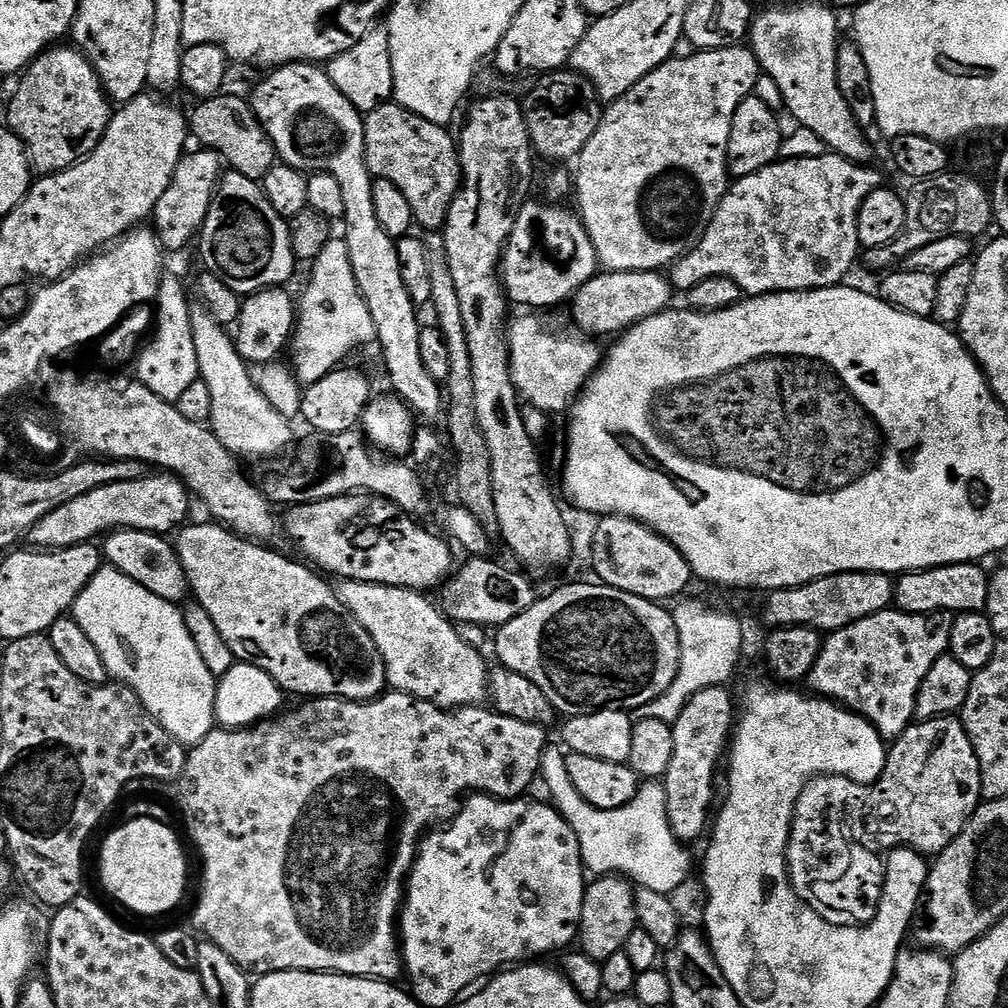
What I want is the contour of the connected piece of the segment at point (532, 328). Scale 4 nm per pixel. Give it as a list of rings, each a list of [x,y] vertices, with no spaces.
[[[524,315],[528,316],[520,316],[516,321],[513,319],[506,328],[506,351],[512,384],[517,393],[538,410],[547,414],[567,413],[576,397],[584,391],[593,372],[600,367],[602,348],[600,352],[597,341],[587,335],[567,336],[564,332],[551,332],[536,317],[539,315]]]

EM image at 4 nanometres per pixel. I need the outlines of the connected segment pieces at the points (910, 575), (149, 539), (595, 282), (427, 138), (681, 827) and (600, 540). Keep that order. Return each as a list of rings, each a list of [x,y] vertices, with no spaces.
[[[979,563],[971,564],[947,564],[941,568],[928,568],[925,572],[906,572],[895,581],[896,595],[894,604],[901,612],[947,612],[959,614],[961,612],[984,612],[988,601],[988,577],[987,571],[980,569]]]
[[[121,528],[107,533],[102,540],[102,556],[111,567],[134,578],[138,586],[146,586],[146,590],[150,590],[150,594],[158,594],[158,598],[169,600],[175,605],[179,605],[180,600],[189,599],[190,589],[186,570],[176,556],[173,541],[161,533],[143,532],[133,528]]]
[[[600,270],[594,278],[590,278],[590,282],[586,282],[572,296],[570,300],[572,320],[580,327],[577,329],[589,337],[598,338],[602,335],[611,337],[613,334],[625,332],[627,328],[633,328],[635,324],[654,314],[669,311],[671,304],[668,303],[671,302],[672,296],[674,297],[674,289],[671,279],[663,271]]]
[[[395,102],[379,104],[374,111],[364,116],[364,157],[368,173],[374,178],[394,182],[394,186],[402,190],[406,202],[410,202],[413,221],[419,227],[421,224],[424,230],[443,229],[450,206],[460,188],[458,140],[453,133],[451,136],[448,131],[445,125],[430,122]]]
[[[724,686],[698,690],[672,724],[674,758],[670,758],[670,770],[666,770],[662,778],[662,806],[670,818],[674,834],[685,846],[691,845],[691,840],[698,839],[703,832],[705,835],[710,828],[710,817],[714,812],[712,799],[716,796],[716,767],[719,764],[721,767],[722,757],[729,747],[734,732],[734,717],[738,712],[738,708],[732,705],[728,690]]]
[[[613,514],[603,517],[599,523],[592,536],[592,568],[599,583],[657,602],[675,601],[687,593],[684,591],[688,583],[694,580],[692,567],[669,540],[646,527],[641,520],[631,520],[628,516]]]

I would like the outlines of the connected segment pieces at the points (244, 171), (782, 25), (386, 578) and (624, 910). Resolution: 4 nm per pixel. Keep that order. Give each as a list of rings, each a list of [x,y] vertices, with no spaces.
[[[221,94],[201,99],[200,104],[190,112],[190,132],[200,144],[205,144],[212,152],[217,152],[228,163],[227,167],[233,172],[246,178],[263,182],[266,174],[278,163],[276,148],[266,130],[260,124],[251,103],[240,96]]]
[[[792,4],[789,8],[768,8],[753,19],[750,29],[750,47],[758,58],[763,75],[774,78],[778,82],[778,90],[782,90],[784,108],[797,121],[799,127],[810,130],[824,143],[829,153],[846,158],[855,164],[867,165],[872,156],[872,144],[867,140],[865,129],[850,114],[850,106],[846,106],[846,98],[842,98],[842,90],[838,90],[838,74],[836,73],[836,52],[840,49],[840,24],[836,21],[837,13],[824,4]]]
[[[370,492],[294,504],[285,512],[288,513],[283,513],[282,528],[296,542],[299,555],[340,580],[429,590],[439,589],[454,571],[449,541],[443,535],[435,536],[419,528],[409,513]]]
[[[600,874],[584,889],[582,918],[578,933],[578,948],[590,958],[604,961],[626,946],[626,938],[638,927],[636,918],[636,888],[631,880],[619,874]]]

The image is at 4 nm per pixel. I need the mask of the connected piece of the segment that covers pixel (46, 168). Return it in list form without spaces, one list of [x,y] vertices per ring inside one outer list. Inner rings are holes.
[[[75,46],[60,47],[49,47],[28,65],[23,75],[19,77],[20,85],[17,86],[16,93],[8,104],[7,127],[11,128],[13,134],[23,142],[33,169],[40,174],[61,172],[89,156],[106,134],[114,111],[100,76],[83,52]]]

